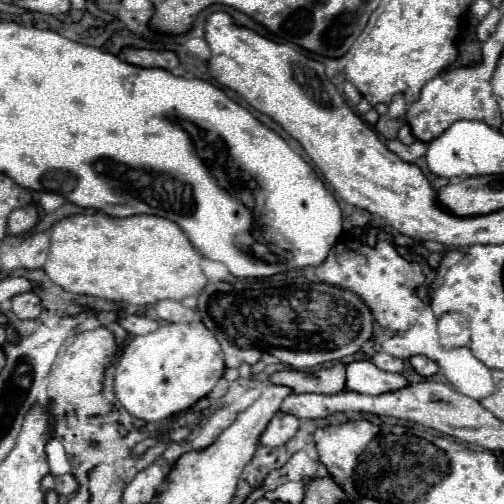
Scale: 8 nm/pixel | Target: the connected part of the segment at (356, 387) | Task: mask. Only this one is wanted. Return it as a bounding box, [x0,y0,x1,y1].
[346,361,408,395]

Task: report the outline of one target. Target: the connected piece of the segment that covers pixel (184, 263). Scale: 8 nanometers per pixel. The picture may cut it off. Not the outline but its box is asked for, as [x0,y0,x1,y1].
[44,215,208,305]

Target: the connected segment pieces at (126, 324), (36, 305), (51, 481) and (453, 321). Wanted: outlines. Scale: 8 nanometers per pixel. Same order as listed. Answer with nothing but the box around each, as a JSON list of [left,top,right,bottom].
[[120,315,158,335],[12,291,42,319],[42,475,80,495],[438,313,470,349]]

